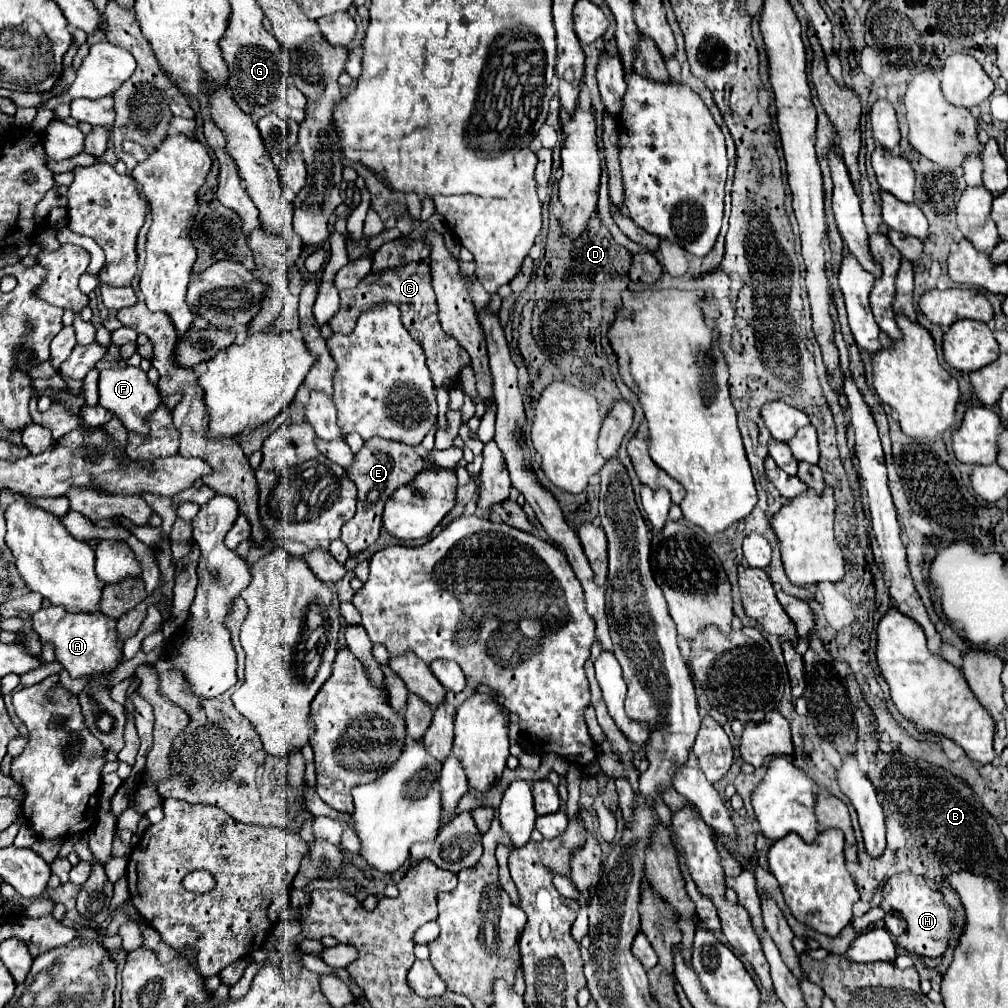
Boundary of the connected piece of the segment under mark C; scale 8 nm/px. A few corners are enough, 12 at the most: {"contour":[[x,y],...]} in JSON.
{"contour":[[429,264],[369,274],[329,320],[349,334],[381,302],[401,310],[435,388],[457,386],[467,350],[439,324]]}

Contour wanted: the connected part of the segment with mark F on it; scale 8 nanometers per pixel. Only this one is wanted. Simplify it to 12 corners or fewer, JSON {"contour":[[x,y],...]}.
{"contour":[[137,366],[99,372],[99,406],[149,436],[161,404]]}

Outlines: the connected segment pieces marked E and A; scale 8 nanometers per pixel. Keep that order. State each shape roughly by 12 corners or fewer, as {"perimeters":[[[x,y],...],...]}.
{"perimeters":[[[373,438],[345,474],[357,512],[343,526],[349,556],[381,532],[391,494],[423,470],[403,442]],[[59,606],[33,614],[71,678],[121,664],[117,620]]]}

